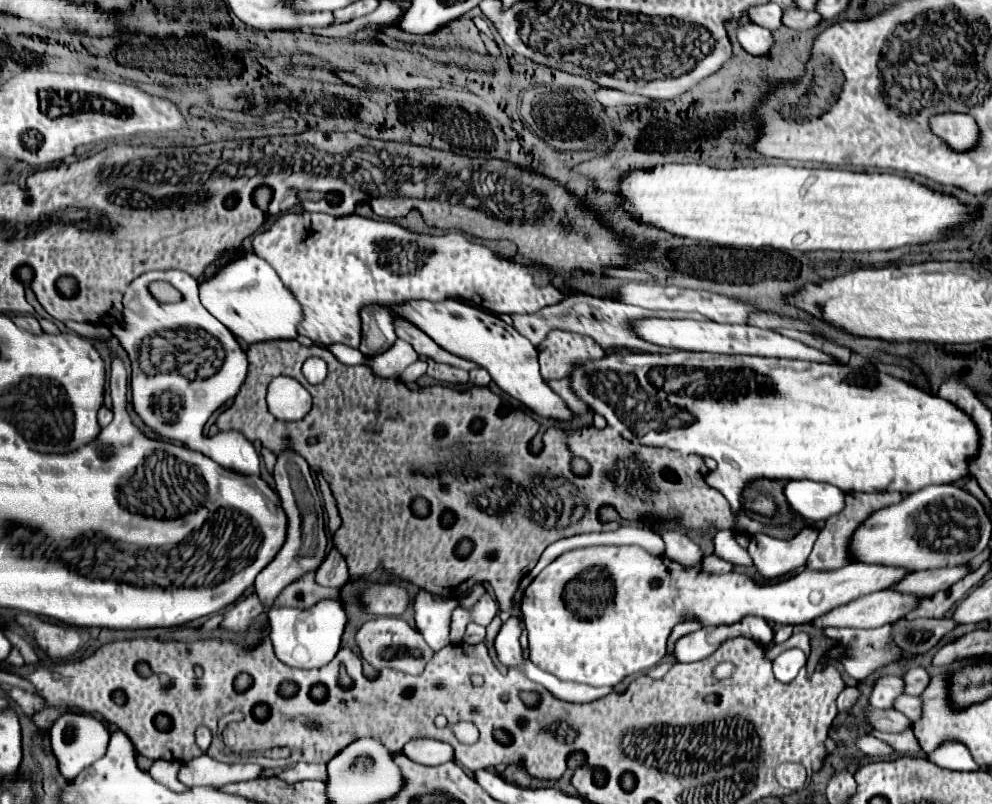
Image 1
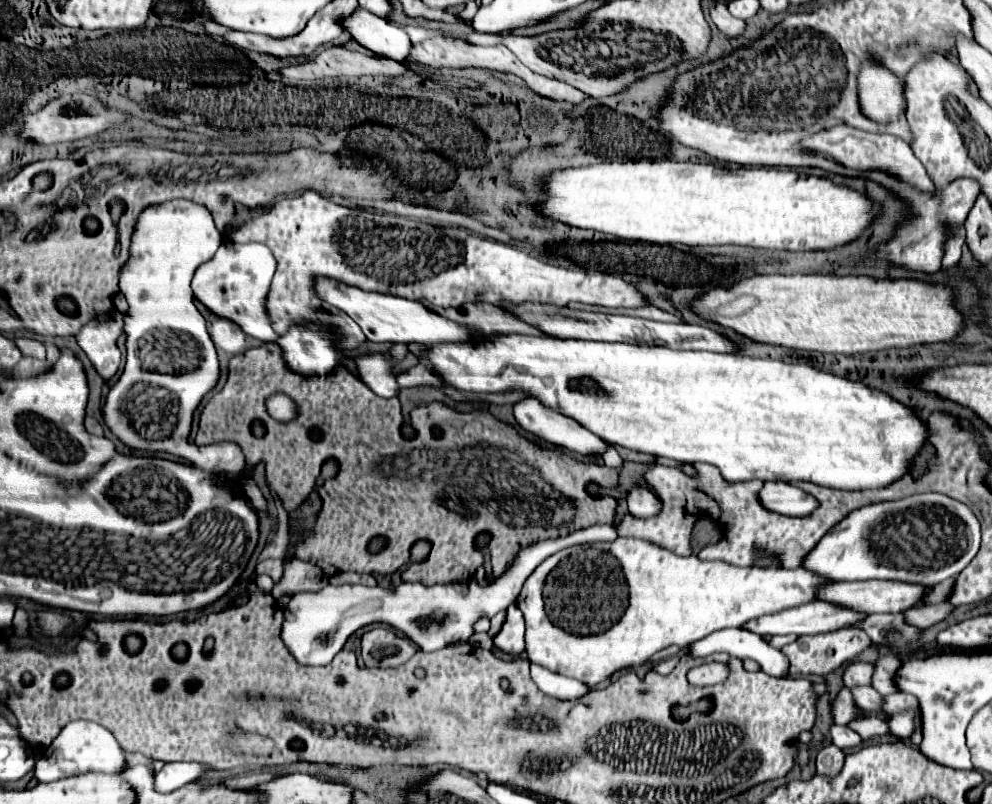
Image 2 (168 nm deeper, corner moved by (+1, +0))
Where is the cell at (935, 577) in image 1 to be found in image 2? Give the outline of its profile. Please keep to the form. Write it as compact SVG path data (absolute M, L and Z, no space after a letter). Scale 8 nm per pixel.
M871 579L871 581L841 581L841 583L825 585L819 591L819 599L837 603L837 605L843 605L849 609L859 609L859 611L873 615L873 613L899 613L899 611L911 609L913 605L923 601L923 593L925 593L925 587L917 585L917 583Z

